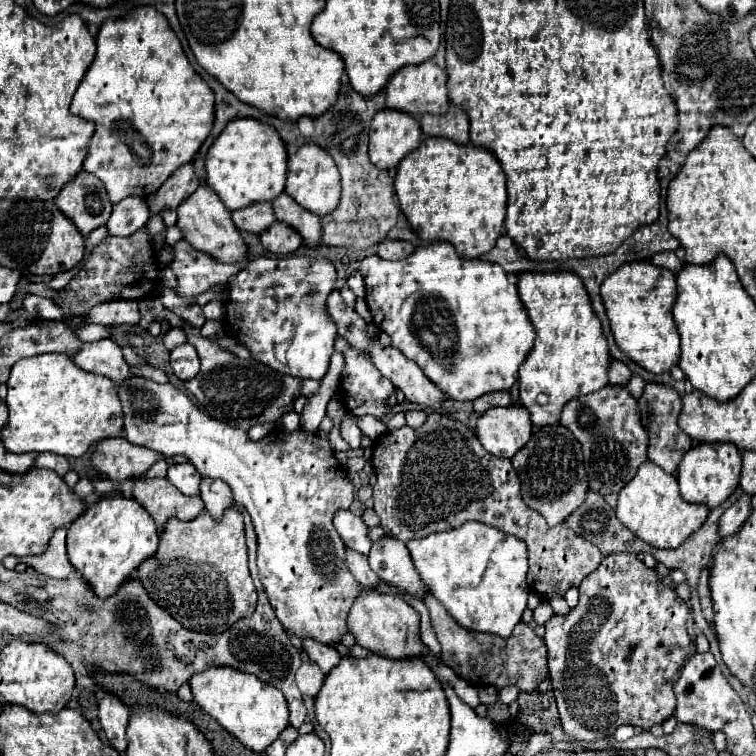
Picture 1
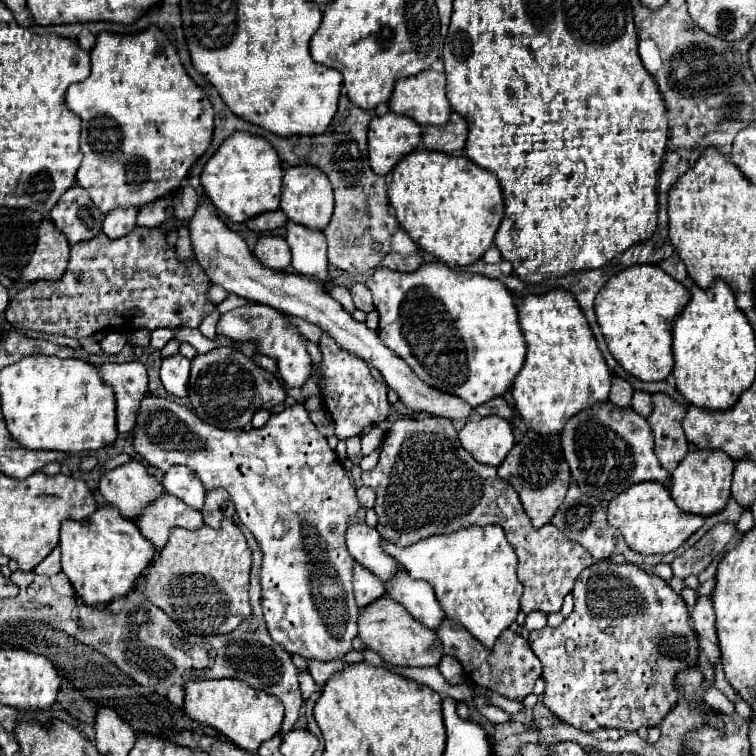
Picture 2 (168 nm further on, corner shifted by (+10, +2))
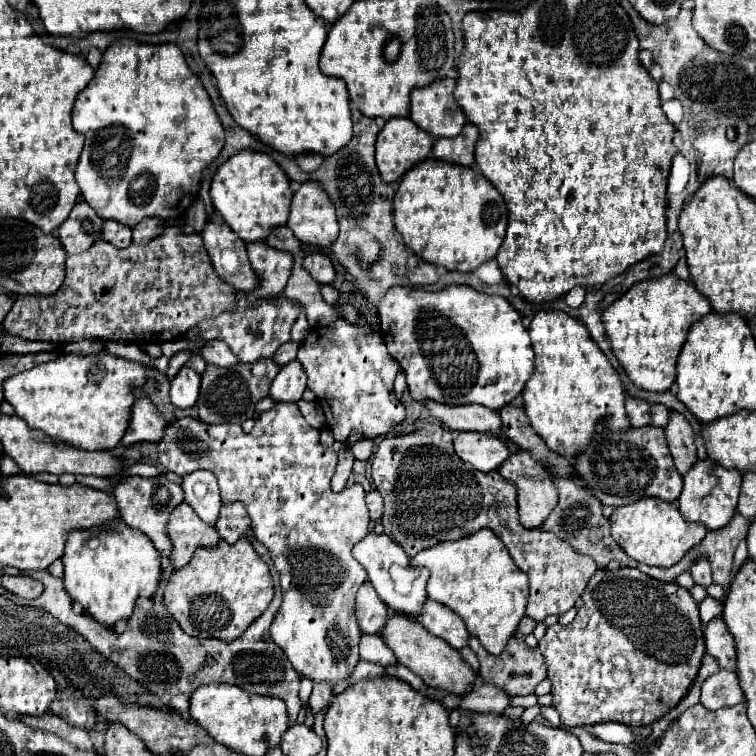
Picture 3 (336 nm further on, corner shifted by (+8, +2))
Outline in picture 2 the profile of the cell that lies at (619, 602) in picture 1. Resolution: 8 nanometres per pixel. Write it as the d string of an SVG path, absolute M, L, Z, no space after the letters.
M604 559L604 561L598 561L598 563L590 565L576 579L576 585L574 585L574 611L570 613L570 617L566 617L564 623L560 627L556 627L556 629L544 627L544 629L538 629L538 631L530 631L528 643L530 643L532 651L534 651L534 655L542 661L542 679L544 679L544 685L546 685L542 703L560 721L564 721L564 723L568 723L568 725L572 725L576 729L582 729L582 731L596 731L600 727L604 727L604 729L614 727L614 729L624 729L624 731L636 731L640 727L656 727L668 715L668 711L676 705L676 701L680 697L680 693L676 689L676 673L698 665L698 639L696 639L696 633L690 627L688 619L690 619L690 611L688 611L684 599L678 593L674 593L674 589L664 579L660 579L656 575L648 575L646 571L642 571L640 567L630 565L630 563L616 565L616 563L608 561L608 559Z

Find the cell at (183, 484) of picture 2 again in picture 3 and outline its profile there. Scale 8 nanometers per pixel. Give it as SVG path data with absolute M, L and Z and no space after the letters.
M210 471L188 473L186 477L182 477L182 489L184 501L198 513L198 517L204 523L214 525L222 507L216 477Z

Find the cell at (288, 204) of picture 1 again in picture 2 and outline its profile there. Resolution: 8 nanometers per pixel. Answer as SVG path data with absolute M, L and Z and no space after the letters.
M288 221L286 225L286 233L286 241L292 249L292 267L296 269L296 273L326 279L328 257L324 233L304 229L292 221Z

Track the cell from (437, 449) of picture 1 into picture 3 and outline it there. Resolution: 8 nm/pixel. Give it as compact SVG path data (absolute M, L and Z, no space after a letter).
M426 423L420 431L406 435L382 437L372 457L372 483L384 497L384 533L410 557L438 541L460 539L482 527L492 529L530 579L526 615L534 621L572 609L596 571L594 559L578 553L554 537L554 533L546 533L540 527L522 527L518 521L516 485L502 479L496 471L482 473L462 461L454 453L450 431L440 423Z

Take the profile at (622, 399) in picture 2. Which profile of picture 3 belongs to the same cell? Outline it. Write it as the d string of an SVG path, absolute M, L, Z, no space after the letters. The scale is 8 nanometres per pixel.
M626 395L626 413L630 417L632 427L644 427L644 425L648 425L648 421L650 421L648 411L650 411L650 405L644 399Z

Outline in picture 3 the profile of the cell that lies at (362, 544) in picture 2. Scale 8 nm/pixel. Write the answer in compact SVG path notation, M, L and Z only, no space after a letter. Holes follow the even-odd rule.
M372 531L362 541L358 541L358 545L354 545L352 553L362 563L362 567L366 569L368 579L374 585L376 593L380 595L380 599L390 609L394 609L398 613L406 613L406 615L418 615L420 613L420 607L428 597L426 587L424 587L426 579L428 579L428 573L422 571L422 569L418 569L418 573L416 573L416 569L410 569L410 557L396 545L396 541L392 541L386 535L378 535L378 533ZM408 571L410 571L410 575L408 575ZM414 585L418 585L420 589L416 591Z

